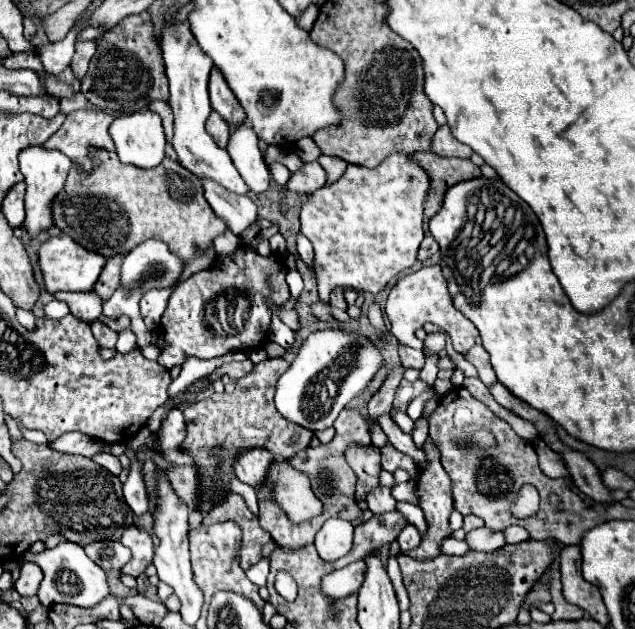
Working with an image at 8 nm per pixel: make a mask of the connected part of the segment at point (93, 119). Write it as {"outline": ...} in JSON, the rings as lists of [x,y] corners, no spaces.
{"outline":[[[72,111],[60,131],[44,143],[44,149],[58,149],[72,163],[76,163],[84,173],[92,173],[94,163],[90,159],[90,149],[106,149],[114,151],[112,137],[108,135],[108,127],[112,117],[102,111]]]}

